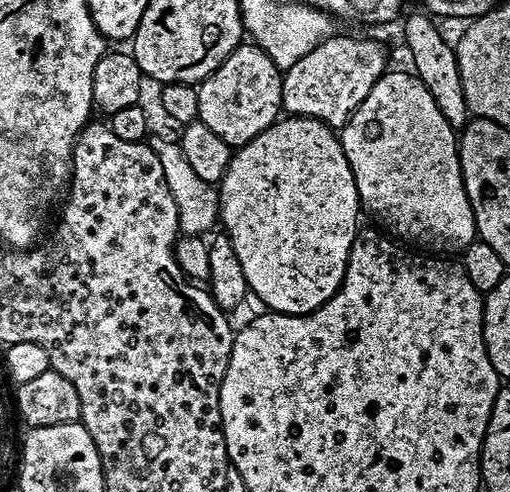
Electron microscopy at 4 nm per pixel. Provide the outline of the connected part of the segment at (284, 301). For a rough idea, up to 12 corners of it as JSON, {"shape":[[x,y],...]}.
{"shape":[[334,128],[232,152],[219,223],[250,292],[306,315],[359,230]]}

